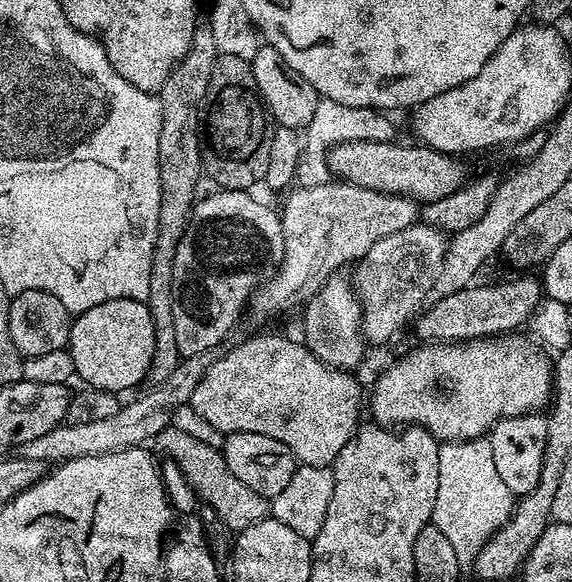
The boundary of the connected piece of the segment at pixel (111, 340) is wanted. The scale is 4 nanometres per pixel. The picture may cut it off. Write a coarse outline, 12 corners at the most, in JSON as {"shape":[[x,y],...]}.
{"shape":[[143,300],[73,319],[67,349],[87,387],[148,380],[154,318]]}

